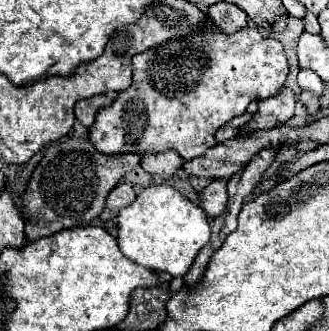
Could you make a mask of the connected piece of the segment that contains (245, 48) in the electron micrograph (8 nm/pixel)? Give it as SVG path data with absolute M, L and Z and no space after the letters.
M208 21L206 25L202 25L196 33L192 33L190 37L182 37L182 39L170 39L166 41L164 45L160 47L154 47L154 49L146 49L144 53L138 53L132 57L132 67L134 67L134 81L128 89L124 89L122 93L118 93L118 97L114 99L112 105L108 107L102 107L96 115L96 121L94 121L94 127L90 127L90 139L94 143L94 147L98 147L98 151L102 153L126 153L126 151L166 151L166 149L174 149L182 159L190 161L190 159L196 159L200 155L206 153L206 149L214 147L216 145L216 131L226 125L230 119L238 117L238 115L244 115L250 101L262 101L262 99L268 99L268 97L274 97L286 83L286 75L288 75L288 63L286 63L286 55L284 55L284 47L280 41L272 39L272 37L264 37L256 27L244 27L236 33L224 33L222 29L218 29L212 21Z

